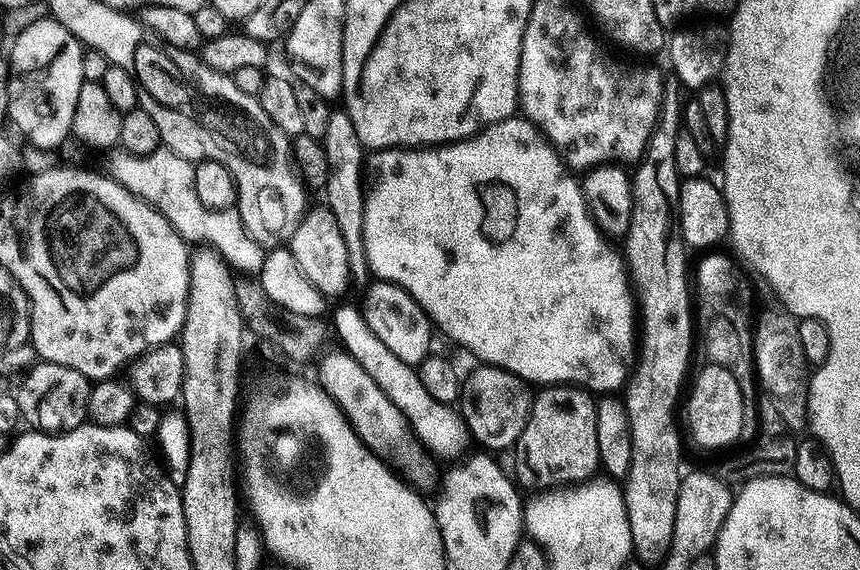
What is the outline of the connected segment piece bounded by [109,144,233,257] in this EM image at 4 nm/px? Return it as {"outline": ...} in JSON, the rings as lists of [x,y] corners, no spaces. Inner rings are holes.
{"outline":[[[161,145],[146,156],[119,152],[109,169],[112,178],[139,196],[144,202],[159,210],[172,225],[180,232],[185,243],[204,243],[216,249],[221,257],[227,253],[227,247],[232,239],[232,228],[229,226],[229,209],[208,208],[199,198],[195,189],[195,163],[176,155],[166,145]]]}

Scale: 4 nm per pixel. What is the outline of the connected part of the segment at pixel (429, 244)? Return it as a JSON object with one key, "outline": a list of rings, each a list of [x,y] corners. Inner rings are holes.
{"outline":[[[509,118],[492,124],[484,131],[476,133],[474,136],[469,136],[467,140],[458,140],[451,144],[441,144],[439,146],[421,146],[419,148],[385,148],[377,151],[376,156],[376,185],[367,193],[364,201],[364,249],[363,255],[368,255],[368,264],[377,272],[379,279],[384,282],[391,282],[405,288],[413,298],[420,303],[421,308],[429,313],[431,319],[438,325],[444,332],[449,332],[454,339],[460,344],[465,344],[478,359],[484,360],[485,365],[493,368],[504,368],[506,371],[511,372],[514,376],[519,376],[525,382],[538,384],[537,386],[555,386],[555,385],[577,385],[583,386],[585,389],[591,390],[596,394],[612,394],[617,390],[615,388],[623,389],[626,384],[624,380],[624,352],[633,351],[634,340],[628,336],[628,324],[634,320],[634,296],[628,293],[628,280],[630,280],[629,273],[626,271],[626,260],[623,255],[616,248],[611,252],[608,249],[612,244],[606,239],[605,233],[601,231],[597,236],[588,236],[588,228],[580,228],[580,204],[572,204],[572,188],[581,188],[582,184],[576,176],[571,176],[568,173],[566,165],[560,161],[560,156],[555,152],[557,149],[550,143],[549,137],[533,121],[527,118]],[[588,252],[596,252],[596,284],[586,284],[584,278],[580,278],[580,268],[586,268],[588,264]],[[596,294],[596,304],[592,304],[592,296]]]}

